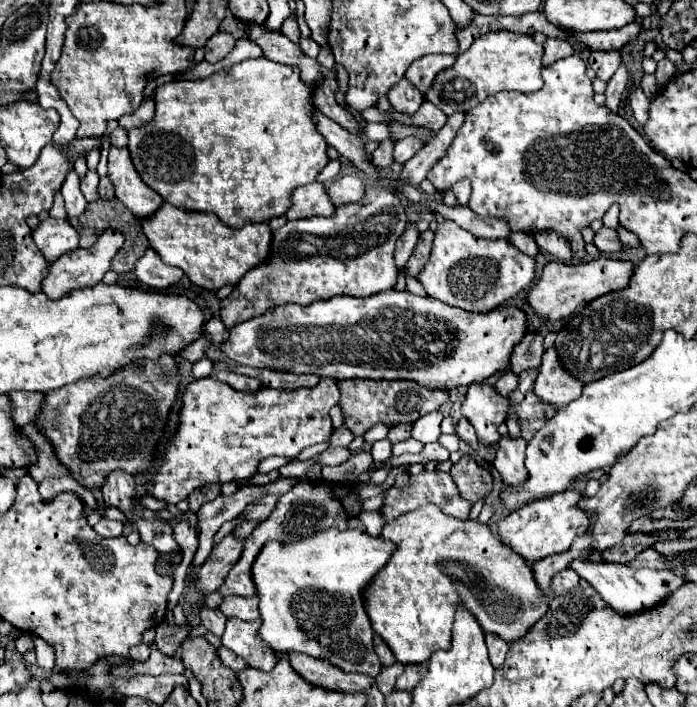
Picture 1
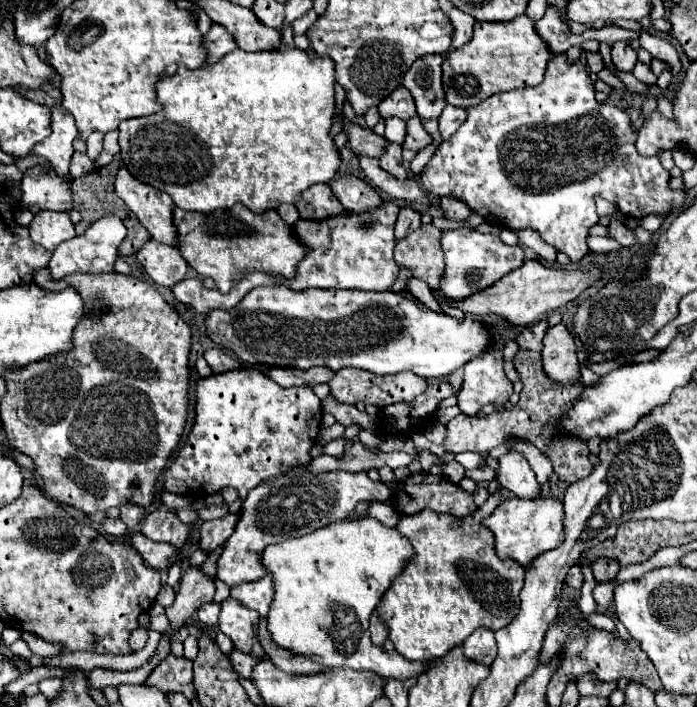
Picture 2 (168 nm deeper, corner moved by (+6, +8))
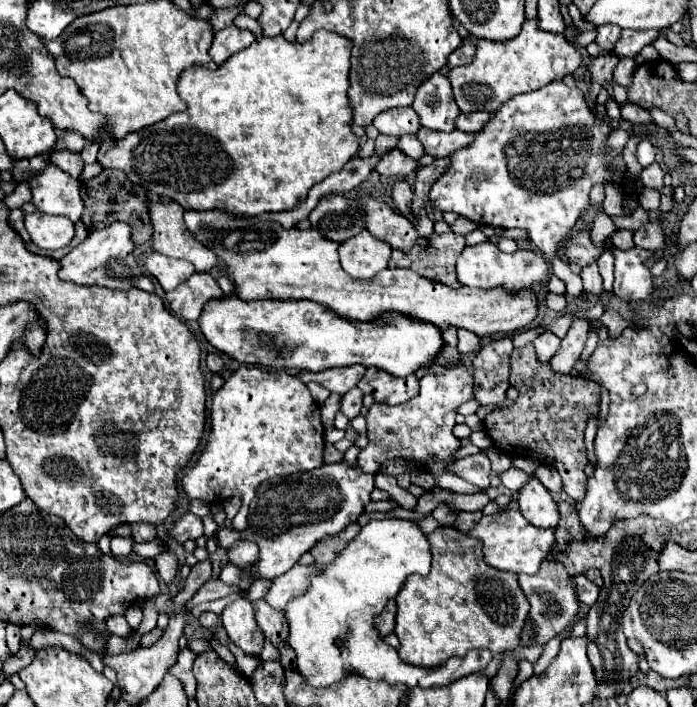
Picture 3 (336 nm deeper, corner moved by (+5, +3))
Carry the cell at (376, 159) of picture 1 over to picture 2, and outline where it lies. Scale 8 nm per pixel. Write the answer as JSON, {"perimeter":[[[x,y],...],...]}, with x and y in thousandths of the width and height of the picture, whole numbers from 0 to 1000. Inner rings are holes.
{"perimeter":[[[557,204],[548,223],[545,223],[548,240],[560,243],[568,255],[585,255],[585,243],[577,235],[577,207],[574,204]]]}

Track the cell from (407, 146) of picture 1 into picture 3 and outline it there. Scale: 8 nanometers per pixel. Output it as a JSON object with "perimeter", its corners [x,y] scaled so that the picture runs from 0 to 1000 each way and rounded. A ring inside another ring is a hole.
{"perimeter":[[[604,180],[598,185],[598,194],[607,202],[613,219],[633,225],[633,222],[644,222],[653,211],[673,205],[679,188],[664,188],[656,182],[647,188],[633,188],[633,185],[618,185],[613,180]]]}

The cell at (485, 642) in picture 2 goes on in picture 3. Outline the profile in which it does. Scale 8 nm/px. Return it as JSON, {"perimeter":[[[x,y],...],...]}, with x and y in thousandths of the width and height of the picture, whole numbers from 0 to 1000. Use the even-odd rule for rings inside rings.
{"perimeter":[[[558,731],[558,734],[532,734],[524,745],[518,745],[515,757],[506,760],[489,782],[484,782],[478,796],[461,799],[455,810],[446,810],[440,839],[435,844],[415,850],[409,859],[409,876],[415,881],[415,895],[418,895],[415,912],[423,921],[423,943],[440,960],[440,966],[452,972],[475,972],[478,966],[489,963],[498,955],[518,955],[524,960],[552,960],[555,966],[578,966],[590,975],[595,969],[633,972],[659,958],[690,952],[707,932],[707,924],[699,918],[676,918],[664,929],[647,929],[636,941],[627,941],[624,946],[610,946],[575,935],[570,921],[561,912],[555,912],[544,901],[544,895],[538,895],[535,876],[552,861],[558,847],[564,847],[572,839],[584,816],[593,810],[613,813],[615,805],[618,805],[618,779],[610,754],[584,734]]]}

